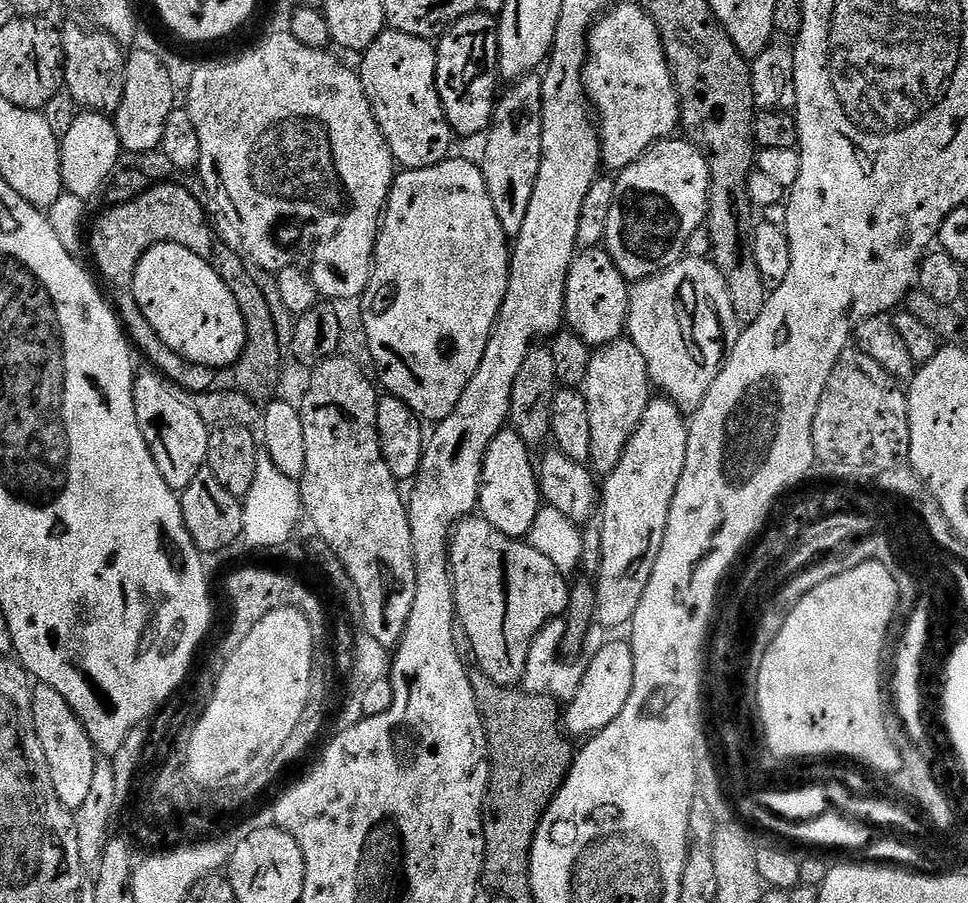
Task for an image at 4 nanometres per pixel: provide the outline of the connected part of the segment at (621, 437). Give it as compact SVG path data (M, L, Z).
M597 347L591 353L588 373L582 385L590 414L591 463L597 464L604 474L611 472L622 458L624 448L648 410L648 401L654 396L654 385L648 379L648 363L642 350L620 347Z

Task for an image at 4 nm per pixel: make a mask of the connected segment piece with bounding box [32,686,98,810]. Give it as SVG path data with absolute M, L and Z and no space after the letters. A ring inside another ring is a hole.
M37 687L32 693L32 713L36 723L36 733L42 742L42 750L52 750L52 756L48 765L52 771L54 790L69 810L75 810L86 802L90 795L90 786L94 782L94 774L98 763L98 753L93 746L92 740L86 734L86 730L80 725L80 719L74 714L74 710L58 694L58 690ZM46 736L46 738L43 738Z

